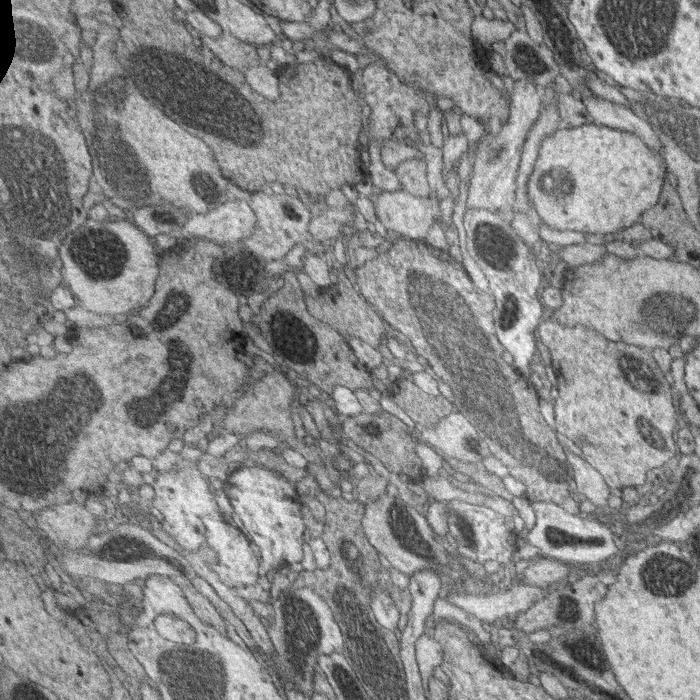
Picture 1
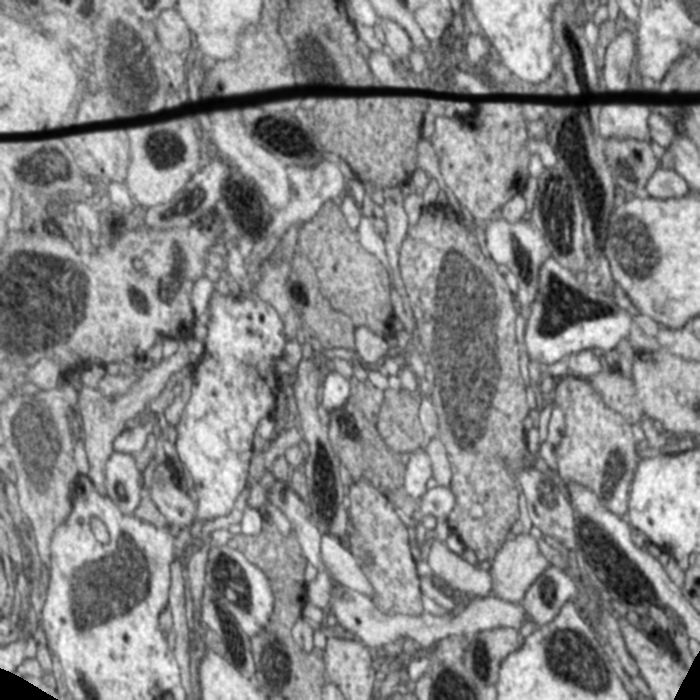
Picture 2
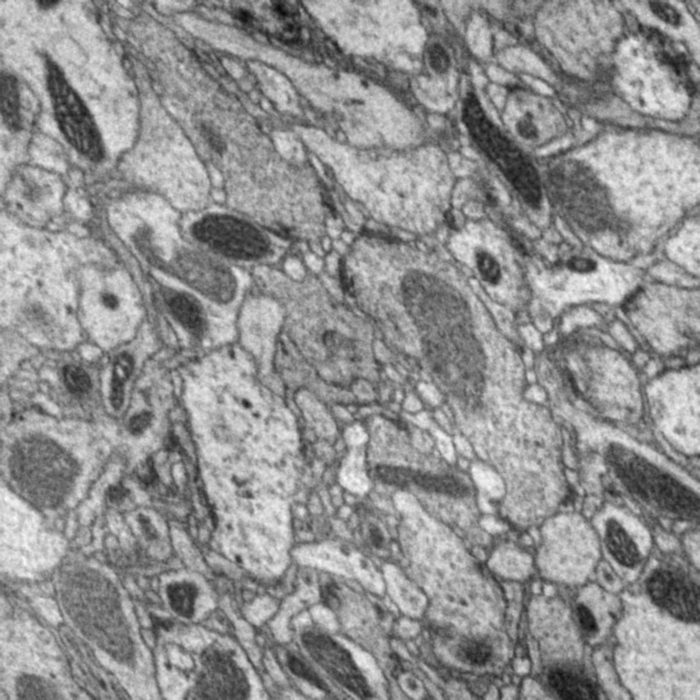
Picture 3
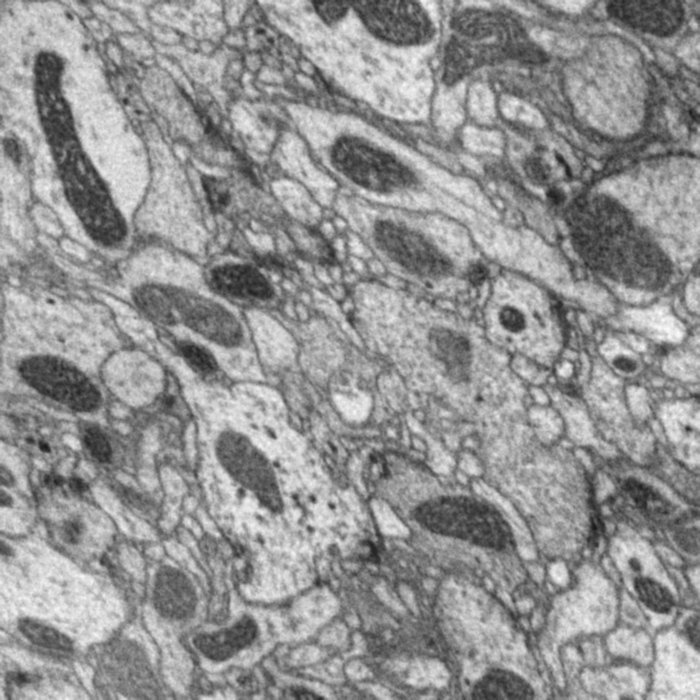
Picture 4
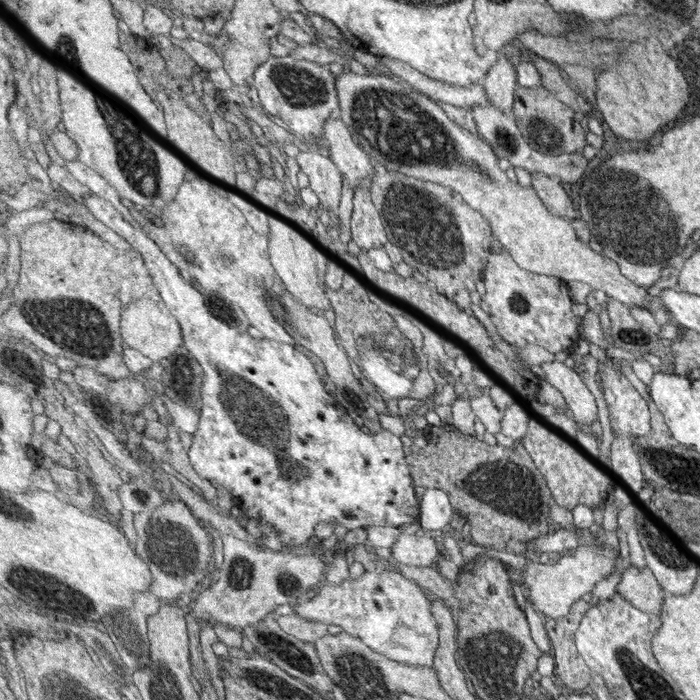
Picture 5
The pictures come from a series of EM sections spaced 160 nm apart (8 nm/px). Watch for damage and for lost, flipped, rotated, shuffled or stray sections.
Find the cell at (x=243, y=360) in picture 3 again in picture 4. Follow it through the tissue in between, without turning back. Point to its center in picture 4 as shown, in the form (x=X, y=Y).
(x=276, y=494)

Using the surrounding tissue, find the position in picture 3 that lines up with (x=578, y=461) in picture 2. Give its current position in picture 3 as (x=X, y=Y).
(x=592, y=411)

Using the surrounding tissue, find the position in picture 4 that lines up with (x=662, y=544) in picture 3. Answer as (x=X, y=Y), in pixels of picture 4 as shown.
(x=680, y=581)

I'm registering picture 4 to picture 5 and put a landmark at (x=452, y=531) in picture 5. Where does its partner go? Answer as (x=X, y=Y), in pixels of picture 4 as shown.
(x=440, y=572)

